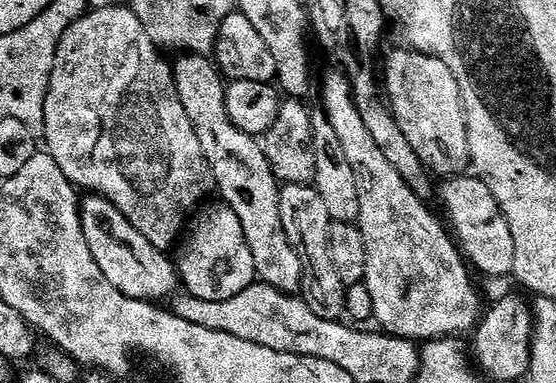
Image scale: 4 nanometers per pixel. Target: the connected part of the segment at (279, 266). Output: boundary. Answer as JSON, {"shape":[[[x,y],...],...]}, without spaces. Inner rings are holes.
{"shape":[[[184,53],[176,58],[179,59],[173,62],[173,73],[181,108],[185,108],[185,116],[189,116],[189,124],[193,124],[197,140],[201,140],[201,152],[205,152],[205,160],[211,169],[214,189],[217,194],[219,190],[223,197],[220,199],[241,222],[249,252],[253,252],[258,281],[282,290],[284,294],[294,295],[303,284],[303,265],[281,224],[281,183],[269,168],[262,145],[229,120],[225,108],[227,88],[218,65],[210,57],[199,54]]]}

